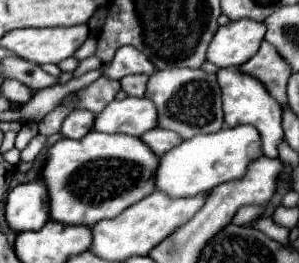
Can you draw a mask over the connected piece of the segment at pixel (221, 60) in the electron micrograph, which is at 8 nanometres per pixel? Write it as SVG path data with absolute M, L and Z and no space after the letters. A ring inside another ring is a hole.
M237 20L221 26L213 36L207 60L213 62L217 68L231 68L241 66L249 60L265 38L265 24L255 20Z

